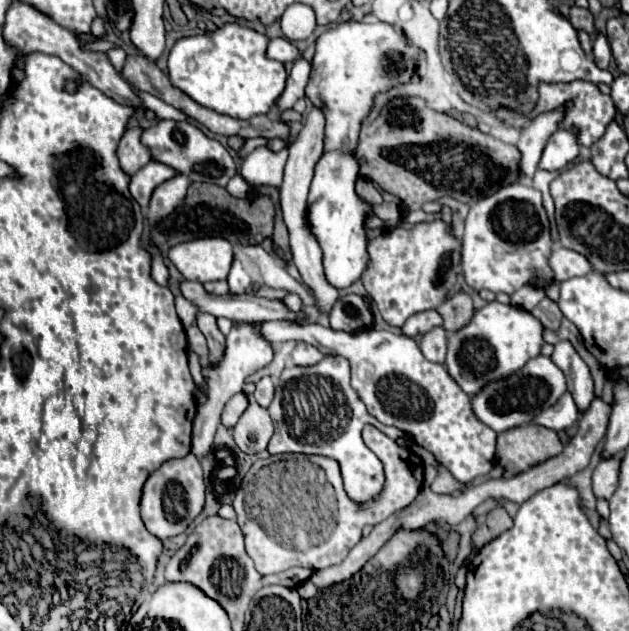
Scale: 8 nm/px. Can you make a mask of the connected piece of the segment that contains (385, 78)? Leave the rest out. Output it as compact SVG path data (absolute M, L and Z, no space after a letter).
M349 20L317 38L305 96L325 116L325 140L323 156L315 164L309 188L309 192L319 192L321 198L309 204L307 222L323 250L325 278L337 290L349 288L369 266L365 222L373 210L355 192L355 182L359 178L359 162L355 158L359 126L365 114L369 114L377 92L409 80L413 64L411 54L415 54L415 48L405 42L403 34L385 22L363 24Z

